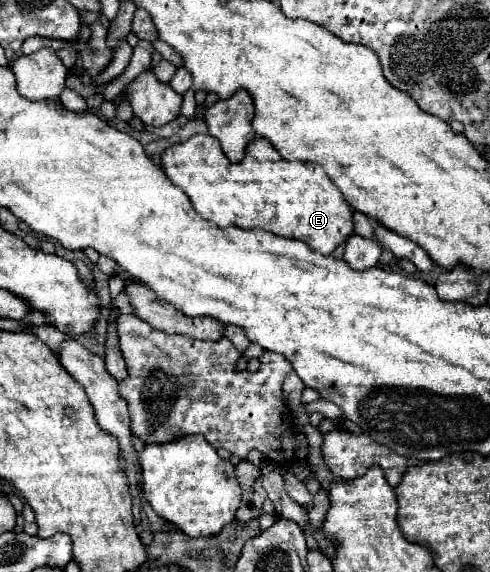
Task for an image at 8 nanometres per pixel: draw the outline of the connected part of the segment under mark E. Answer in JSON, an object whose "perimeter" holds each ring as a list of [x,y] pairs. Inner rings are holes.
{"perimeter":[[[196,134],[196,136],[188,138],[186,142],[178,142],[164,150],[162,170],[172,180],[172,184],[176,184],[180,190],[186,192],[194,210],[204,220],[214,220],[218,226],[234,224],[240,228],[262,228],[262,230],[272,232],[282,238],[302,240],[312,250],[318,250],[324,256],[330,256],[334,252],[334,248],[354,232],[352,208],[344,200],[340,190],[332,184],[332,180],[326,176],[324,168],[320,164],[290,162],[290,160],[282,158],[266,138],[260,138],[260,136],[256,136],[248,144],[242,162],[234,164],[224,156],[216,138],[212,138],[208,134]]]}

